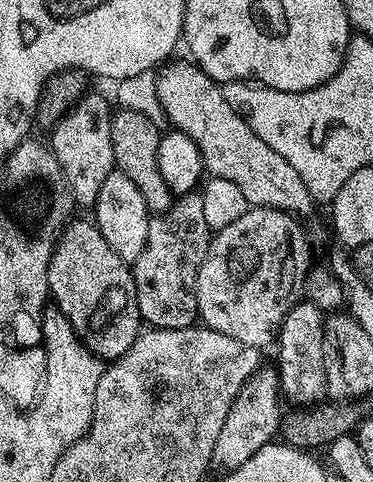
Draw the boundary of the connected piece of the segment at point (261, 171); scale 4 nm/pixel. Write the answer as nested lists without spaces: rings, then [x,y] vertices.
[[[190,60],[174,61],[157,77],[160,105],[166,120],[171,120],[170,124],[174,128],[189,135],[189,139],[197,143],[203,156],[204,170],[212,177],[237,183],[237,188],[241,190],[241,195],[245,195],[248,206],[280,209],[292,215],[313,212],[317,208],[317,202],[309,187],[305,187],[301,175],[297,175],[297,171],[293,171],[287,160],[281,159],[281,155],[277,155],[277,151],[273,151],[273,147],[269,147],[265,139],[261,139],[251,130],[246,117],[225,99],[223,85],[214,81],[207,72]]]

